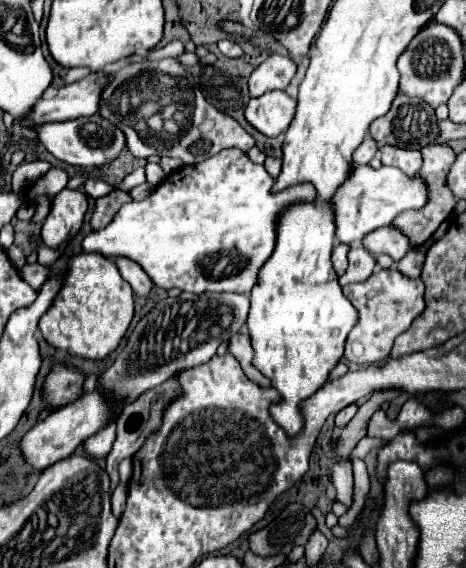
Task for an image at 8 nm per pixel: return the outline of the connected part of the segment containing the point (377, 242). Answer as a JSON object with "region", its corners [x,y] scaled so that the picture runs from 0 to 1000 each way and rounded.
{"region":[[[824,398],[824,401],[811,401],[811,405],[794,408],[777,423],[777,430],[790,444],[837,444],[845,458],[858,458],[880,440],[897,444],[906,437],[918,437],[923,423],[914,430],[880,430],[880,419],[863,415],[863,408],[854,408],[845,398]]]}

